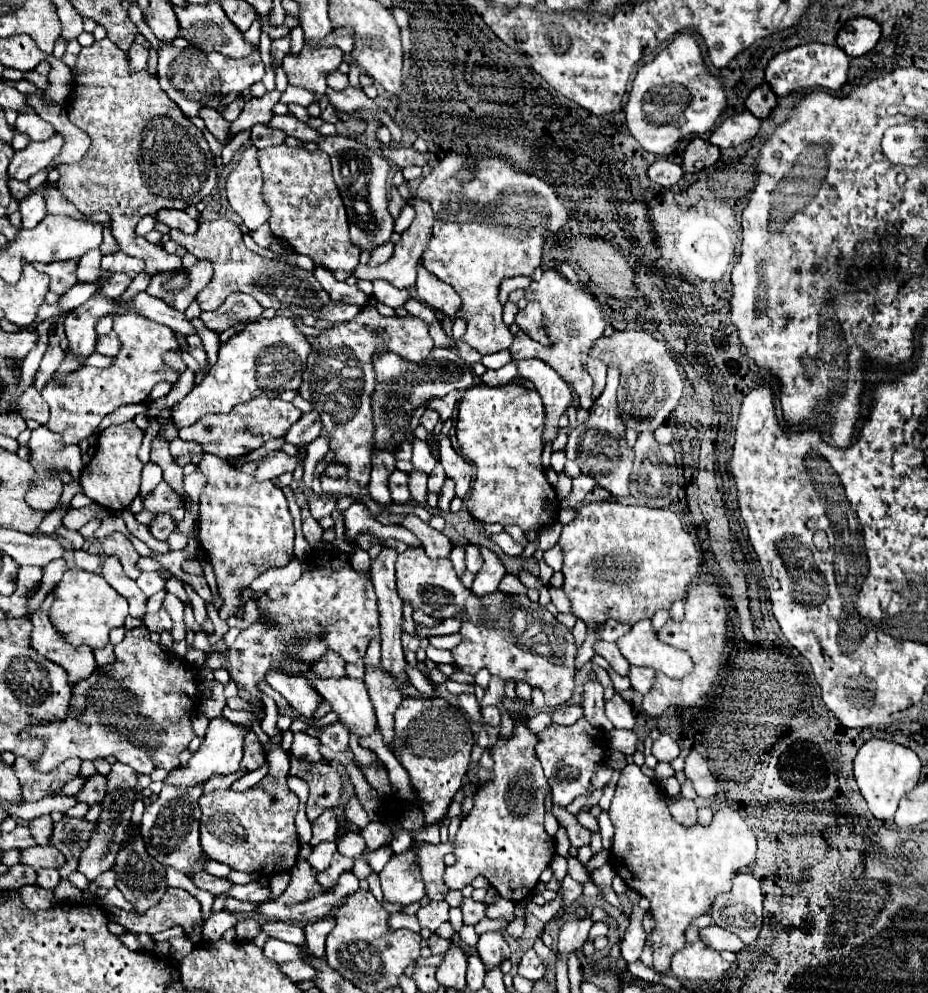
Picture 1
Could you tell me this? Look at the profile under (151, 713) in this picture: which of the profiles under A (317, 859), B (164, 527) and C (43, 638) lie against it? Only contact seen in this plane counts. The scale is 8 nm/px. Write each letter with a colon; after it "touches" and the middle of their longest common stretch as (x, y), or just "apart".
A: apart
B: apart
C: touches (86, 677)

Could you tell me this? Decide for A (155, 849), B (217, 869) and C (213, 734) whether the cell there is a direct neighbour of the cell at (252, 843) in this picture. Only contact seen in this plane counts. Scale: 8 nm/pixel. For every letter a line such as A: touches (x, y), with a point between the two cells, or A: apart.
A: touches (199, 823)
B: touches (222, 862)
C: touches (236, 722)

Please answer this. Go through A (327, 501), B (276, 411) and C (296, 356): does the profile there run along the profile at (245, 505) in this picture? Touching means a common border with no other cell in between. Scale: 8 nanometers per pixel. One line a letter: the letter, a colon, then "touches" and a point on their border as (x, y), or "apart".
A: apart
B: touches (216, 455)
C: apart

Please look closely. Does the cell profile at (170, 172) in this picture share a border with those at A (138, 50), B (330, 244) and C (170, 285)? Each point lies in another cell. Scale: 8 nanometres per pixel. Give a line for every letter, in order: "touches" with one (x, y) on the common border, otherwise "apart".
A: touches (129, 64)
B: apart
C: touches (167, 271)

